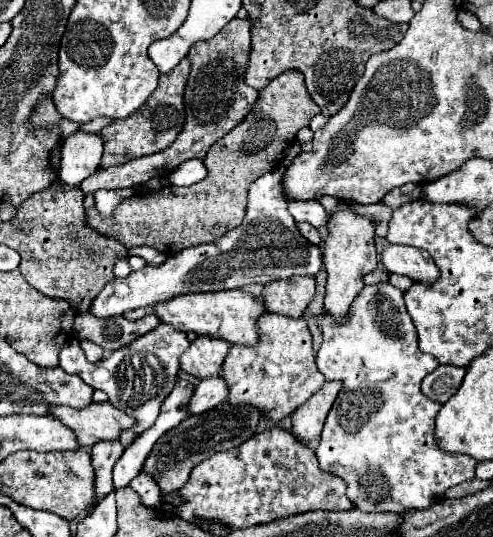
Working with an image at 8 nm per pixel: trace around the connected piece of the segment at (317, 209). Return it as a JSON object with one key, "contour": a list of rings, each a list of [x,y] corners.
{"contour":[[[289,199],[289,205],[287,205],[289,213],[293,215],[293,219],[299,223],[299,221],[307,221],[311,223],[313,227],[321,227],[327,223],[329,215],[325,213],[325,209],[315,201],[315,199],[309,199],[309,201],[301,201],[301,199],[295,199],[295,203],[291,203]]]}

